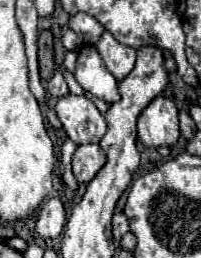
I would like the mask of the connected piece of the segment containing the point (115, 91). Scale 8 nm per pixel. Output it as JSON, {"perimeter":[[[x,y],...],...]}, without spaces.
{"perimeter":[[[83,46],[79,50],[75,78],[85,92],[89,92],[91,96],[95,96],[99,100],[105,100],[107,104],[113,104],[121,98],[119,96],[119,82],[107,70],[107,66],[103,64],[95,46]]]}

